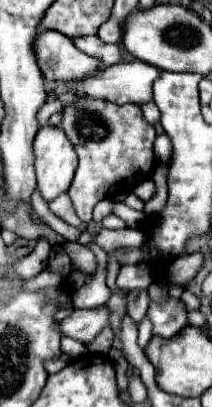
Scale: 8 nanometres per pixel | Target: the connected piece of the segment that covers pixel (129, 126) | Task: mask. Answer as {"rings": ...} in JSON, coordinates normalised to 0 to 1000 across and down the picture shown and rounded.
{"rings":[[[316,229],[316,238],[325,253],[297,268],[288,317],[373,381],[373,410],[316,479],[335,484],[363,533],[382,543],[429,543],[429,518],[467,494],[608,474],[656,445],[712,435],[741,405],[722,391],[722,346],[741,327],[731,312],[675,292],[665,268],[618,253],[552,258],[354,229]]]}

